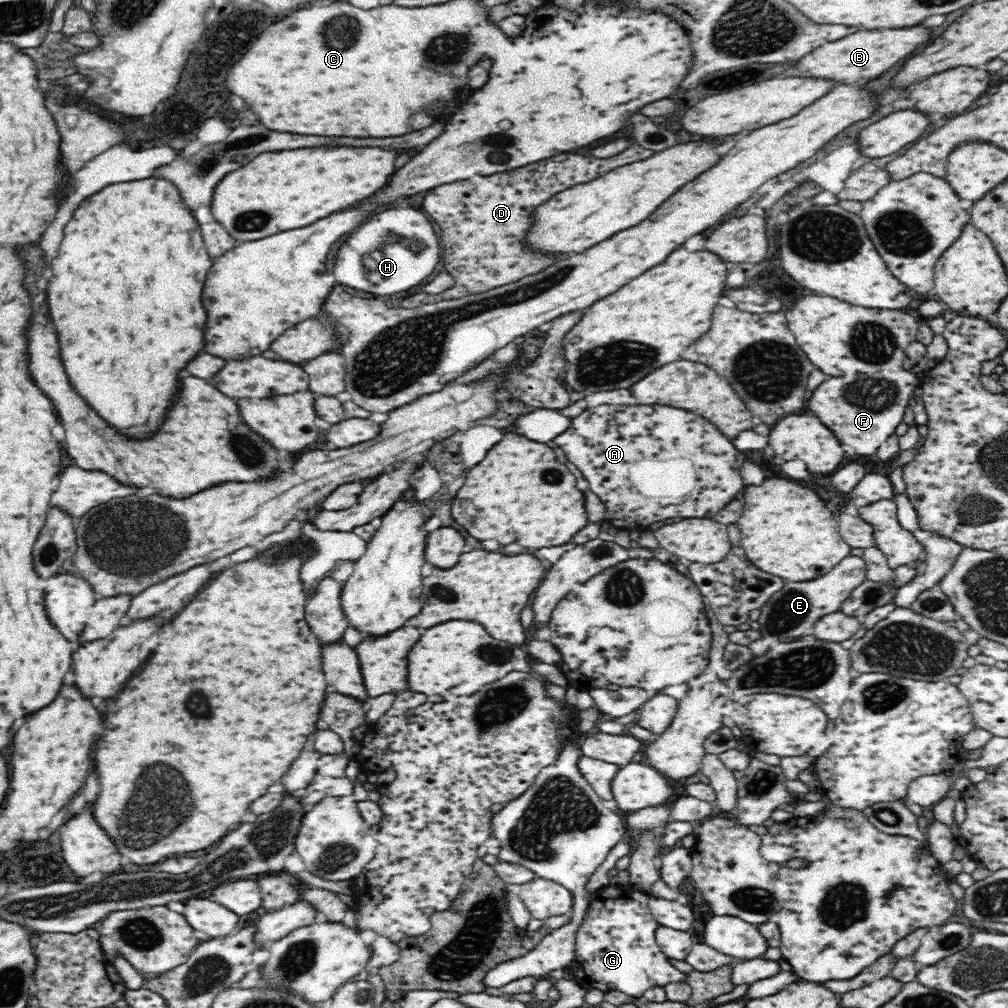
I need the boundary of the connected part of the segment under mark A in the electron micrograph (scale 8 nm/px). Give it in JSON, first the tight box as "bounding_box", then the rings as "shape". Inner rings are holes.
{"bounding_box":[554,404,744,531],"shape":[[[660,404],[588,406],[554,442],[566,452],[568,460],[582,470],[584,478],[590,482],[590,490],[606,505],[605,522],[627,531],[641,530],[642,526],[666,518],[713,519],[714,514],[744,488],[740,478],[744,454],[738,452],[714,424],[680,408]]]}

